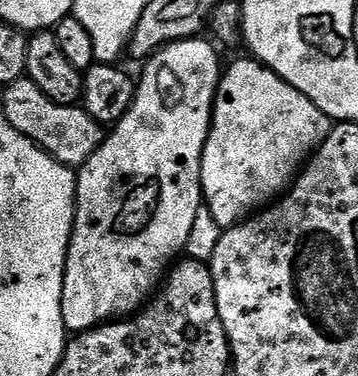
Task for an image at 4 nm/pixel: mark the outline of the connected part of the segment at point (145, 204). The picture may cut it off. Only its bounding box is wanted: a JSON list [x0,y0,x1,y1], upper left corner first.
[62,39,224,331]

